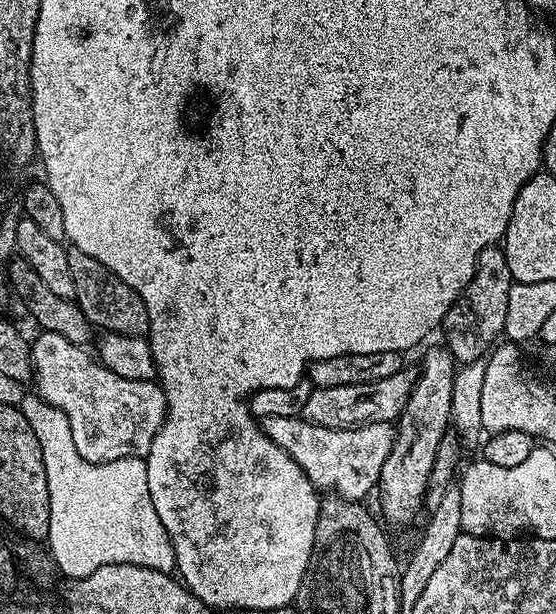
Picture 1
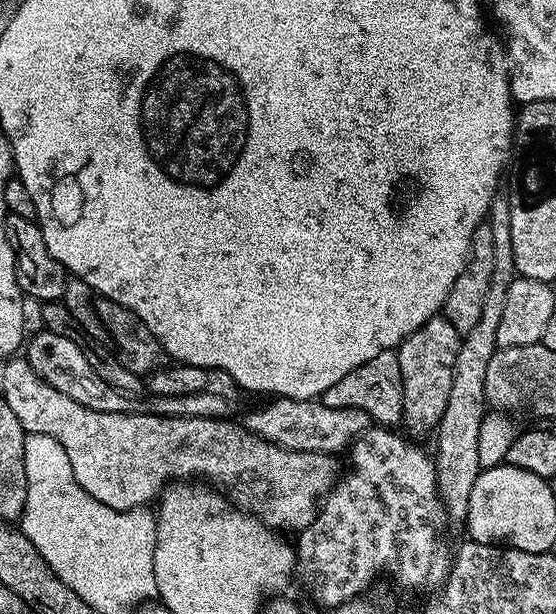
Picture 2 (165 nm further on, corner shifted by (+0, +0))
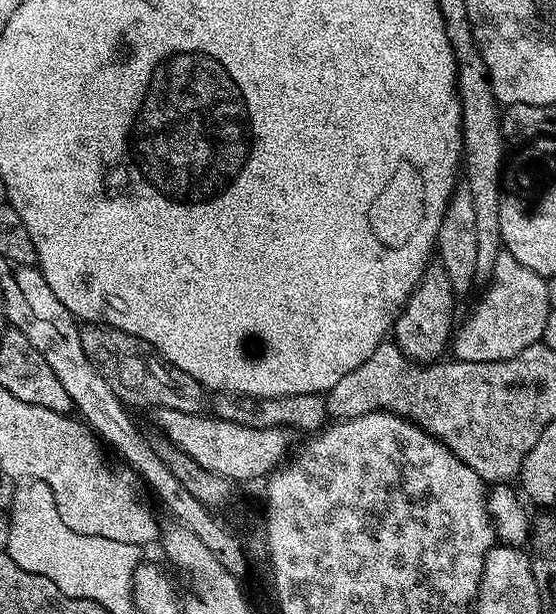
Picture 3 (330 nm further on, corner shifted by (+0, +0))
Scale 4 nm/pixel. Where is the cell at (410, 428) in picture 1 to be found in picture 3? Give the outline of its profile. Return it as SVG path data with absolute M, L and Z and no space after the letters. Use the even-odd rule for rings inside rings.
M439 262L429 263L425 268L418 286L410 294L406 306L396 319L394 343L400 347L403 356L417 364L430 364L441 359L440 356L449 347L454 334L452 324L452 307L458 300L457 293L452 291L450 278L446 278L446 270Z

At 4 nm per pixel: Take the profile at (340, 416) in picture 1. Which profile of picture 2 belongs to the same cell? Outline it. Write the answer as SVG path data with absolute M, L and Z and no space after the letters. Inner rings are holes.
M282 396L269 401L265 408L258 408L248 417L243 417L244 427L266 442L295 452L340 454L343 448L344 451L351 449L352 443L374 424L366 410L326 406L320 398L296 400L292 396Z

